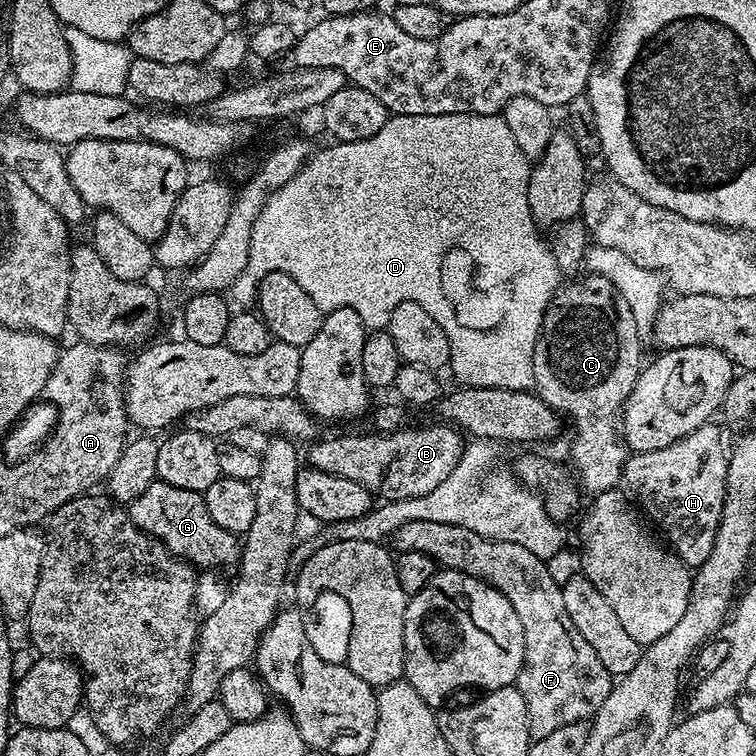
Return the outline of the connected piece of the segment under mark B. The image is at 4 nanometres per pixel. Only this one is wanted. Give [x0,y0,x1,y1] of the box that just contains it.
[306,422,466,502]

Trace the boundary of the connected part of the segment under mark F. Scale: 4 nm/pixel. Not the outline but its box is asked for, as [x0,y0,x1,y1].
[395,521,614,741]

